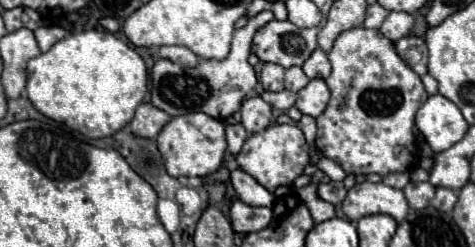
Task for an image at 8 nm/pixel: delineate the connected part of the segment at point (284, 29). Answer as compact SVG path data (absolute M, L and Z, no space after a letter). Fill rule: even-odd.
M273 19L273 21L269 21L267 25L263 25L261 29L257 29L257 33L255 33L255 37L253 37L253 53L263 61L263 63L277 63L277 65L281 65L281 67L285 67L285 69L289 69L291 65L303 65L303 61L307 61L307 57L315 51L315 47L317 47L317 33L321 31L321 27L323 27L323 21L321 21L321 25L317 25L317 27L311 27L311 29L299 29L299 27L295 27L293 23L289 23L289 21L277 21L277 19Z

